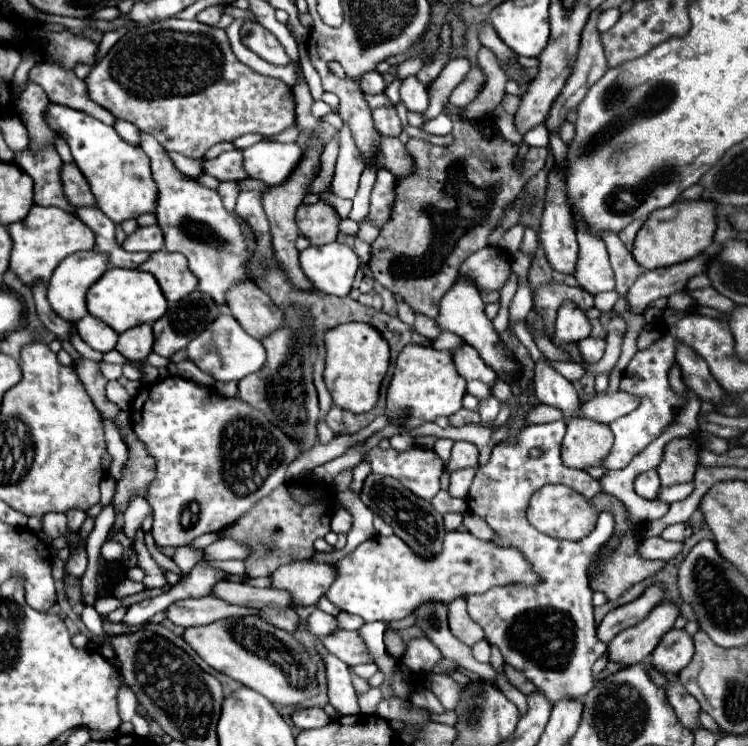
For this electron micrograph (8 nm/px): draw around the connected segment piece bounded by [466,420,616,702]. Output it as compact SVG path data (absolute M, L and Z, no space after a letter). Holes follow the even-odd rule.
M550 422L522 428L514 438L494 446L490 460L482 464L474 476L466 504L472 514L484 518L488 526L500 532L496 544L522 548L524 556L532 562L534 570L544 576L542 584L534 588L526 586L506 586L492 588L482 596L468 596L468 614L486 632L486 640L496 644L504 656L506 664L522 670L538 690L550 696L550 702L570 696L582 698L592 686L592 664L604 654L606 644L596 636L596 624L592 616L592 590L588 586L588 566L596 552L614 534L614 514L602 510L598 514L596 528L582 540L556 540L540 538L544 532L536 530L528 518L526 508L530 496L546 484L564 484L574 488L586 498L604 492L600 480L592 478L588 472L574 472L566 468L560 460L560 442L564 438L566 422ZM532 448L542 448L542 456L532 460L528 452Z

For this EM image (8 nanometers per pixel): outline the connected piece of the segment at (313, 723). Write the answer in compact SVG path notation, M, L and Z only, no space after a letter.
M308 708L308 710L298 710L294 716L292 716L294 724L302 730L308 730L308 728L322 728L326 724L330 723L331 718L325 713L322 708Z

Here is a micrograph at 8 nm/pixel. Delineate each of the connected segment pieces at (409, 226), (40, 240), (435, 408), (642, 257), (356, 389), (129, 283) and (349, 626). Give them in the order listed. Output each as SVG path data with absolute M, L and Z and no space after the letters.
M448 104L444 108L444 114L448 114L454 122L454 130L452 130L454 144L442 148L414 138L408 140L406 150L416 162L416 172L414 176L398 182L392 218L382 228L380 236L374 240L372 260L370 260L372 276L384 288L398 294L414 310L414 314L424 314L432 320L438 316L438 302L458 278L458 270L466 260L466 256L486 248L486 236L490 234L490 228L494 228L494 220L502 216L502 208L506 208L506 204L512 204L518 198L526 180L534 176L540 168L544 168L548 156L546 148L530 148L524 162L526 172L518 174L512 168L512 160L516 158L518 146L498 138L488 142L488 138L484 136L484 124L464 120L460 116L460 108Z
M32 206L28 216L24 220L12 222L8 226L8 232L14 240L14 252L10 258L10 270L20 278L20 282L28 288L32 288L36 282L50 280L54 268L70 254L92 250L94 248L94 234L82 220L76 216L56 208L56 206Z
M408 344L396 358L396 370L386 392L386 416L390 424L404 430L420 428L426 422L434 422L438 416L452 416L462 408L462 396L466 394L466 382L456 372L452 352Z
M708 200L674 202L670 208L662 208L648 216L648 220L636 234L632 256L646 270L674 266L678 262L686 262L706 252L712 246L714 230L716 230L714 204L708 204Z
M348 322L330 328L324 334L324 350L326 350L324 382L328 392L332 394L334 404L354 414L370 412L378 400L380 382L388 372L388 364L390 364L388 342L372 326L364 322Z
M110 268L106 272L106 276L98 278L94 286L90 286L88 294L86 294L86 304L88 304L88 312L96 318L100 318L102 322L106 322L110 328L114 328L118 334L134 328L138 324L152 324L158 318L164 316L168 304L166 298L158 286L158 282L154 280L154 276L142 272L142 270L122 270L122 268Z
M342 612L342 614L338 616L338 622L340 622L340 626L342 626L344 630L358 630L358 628L364 626L364 620L362 620L360 616L348 614L348 612Z

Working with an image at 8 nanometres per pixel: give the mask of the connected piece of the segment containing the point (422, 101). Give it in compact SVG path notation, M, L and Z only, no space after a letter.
M414 76L402 80L400 100L406 104L406 108L408 108L410 112L424 114L426 108L428 108L428 92L426 92L426 86L420 84Z

